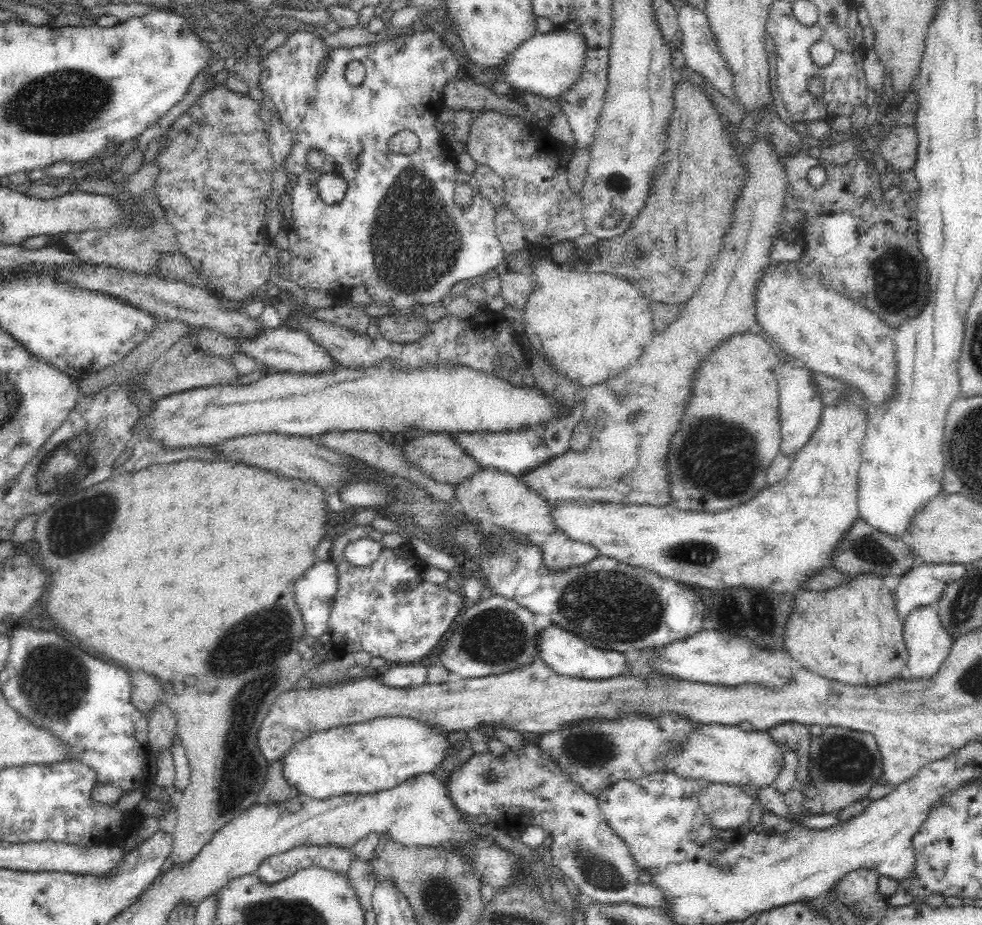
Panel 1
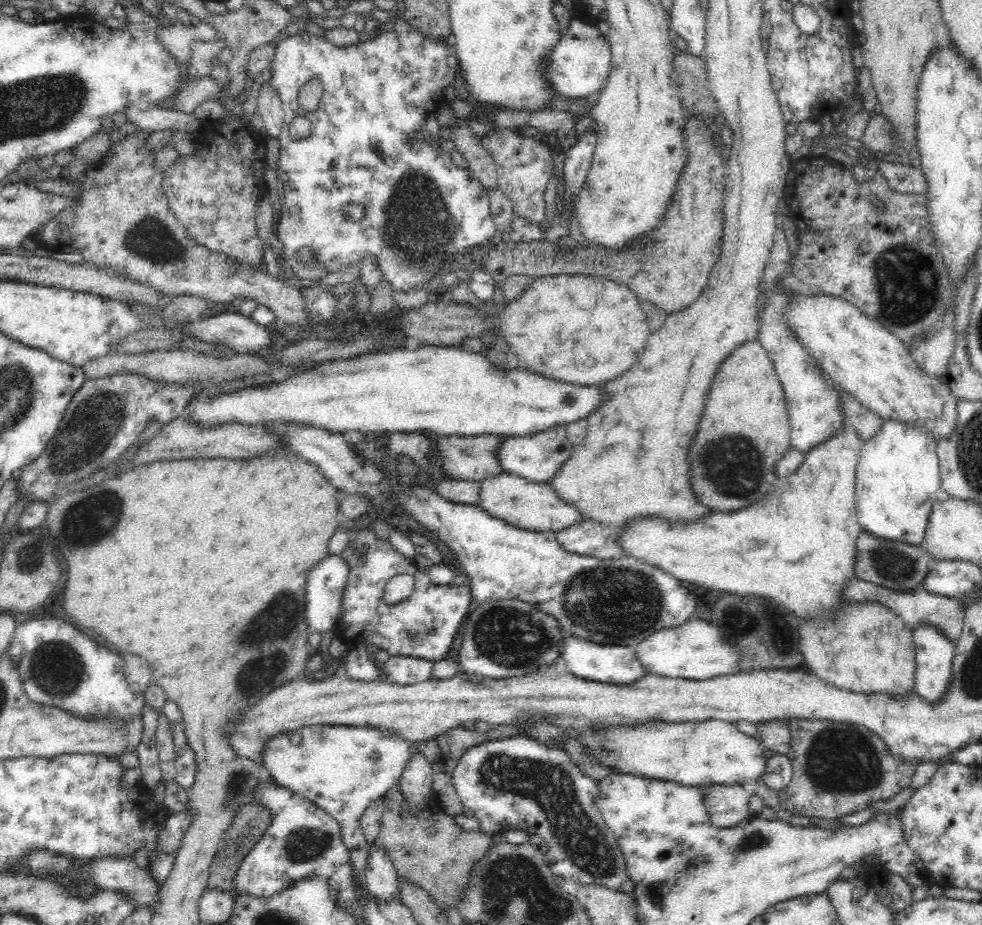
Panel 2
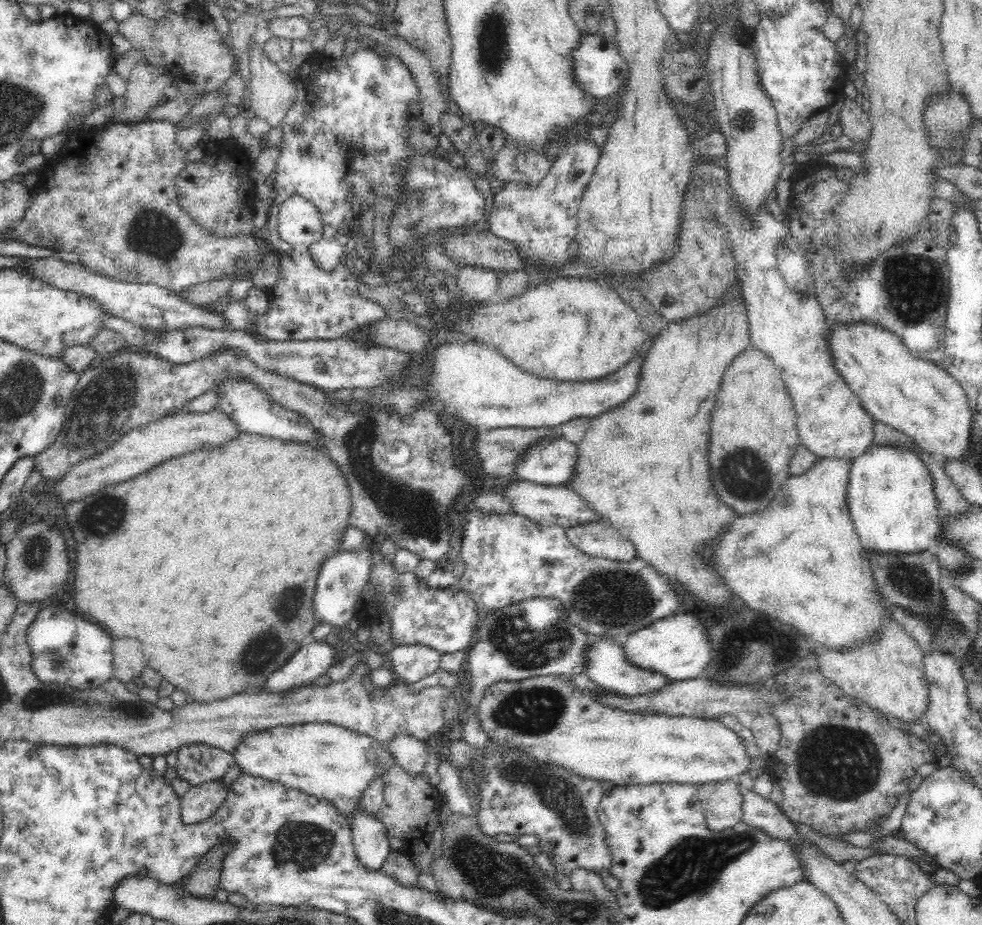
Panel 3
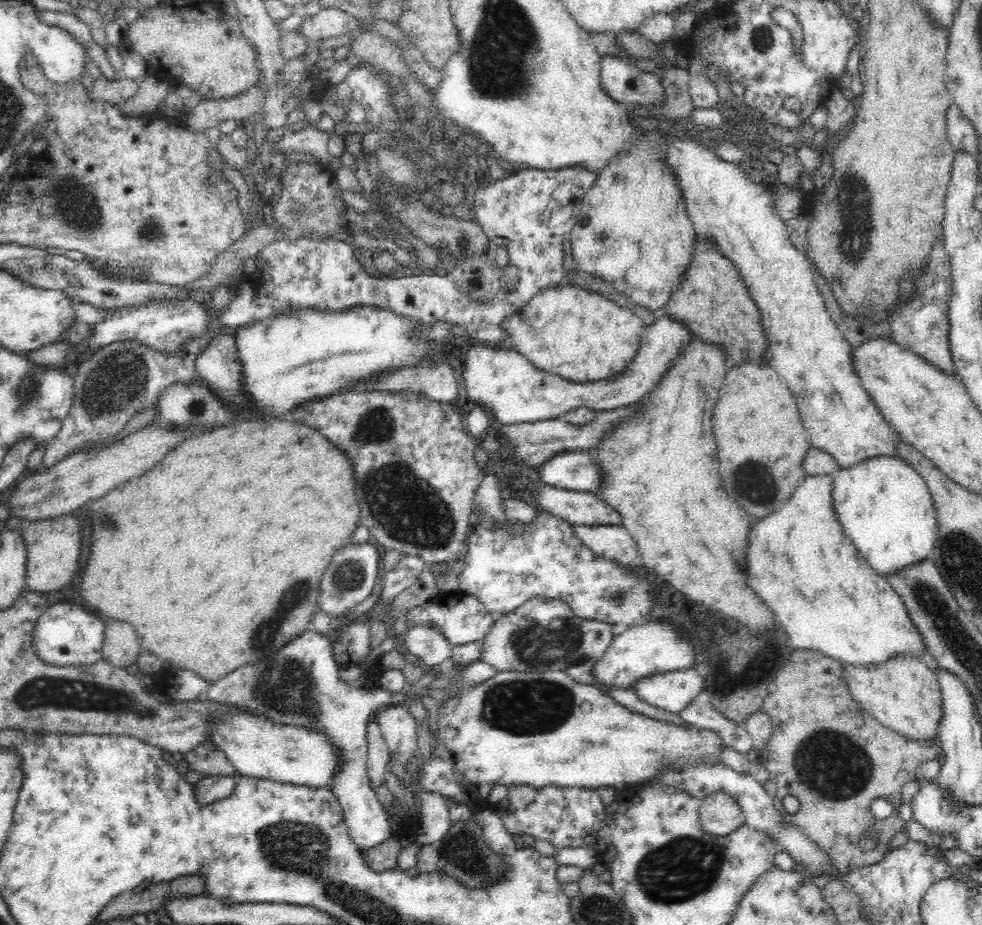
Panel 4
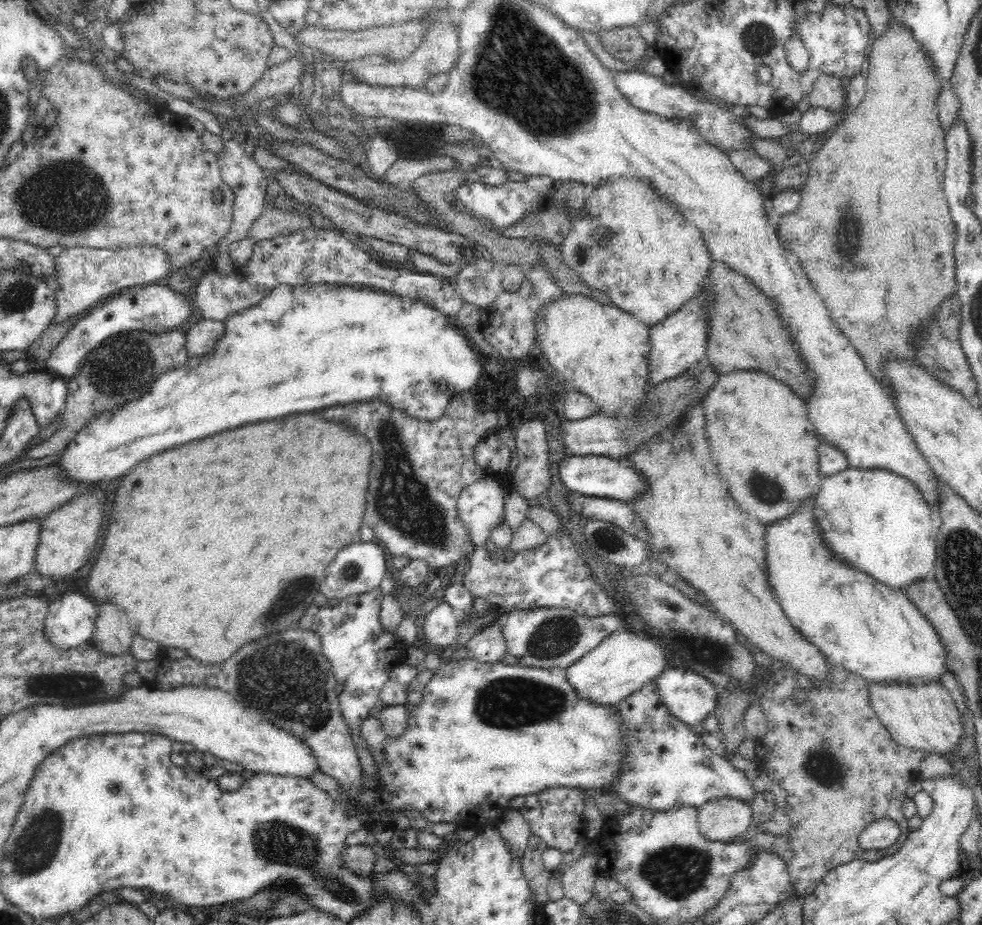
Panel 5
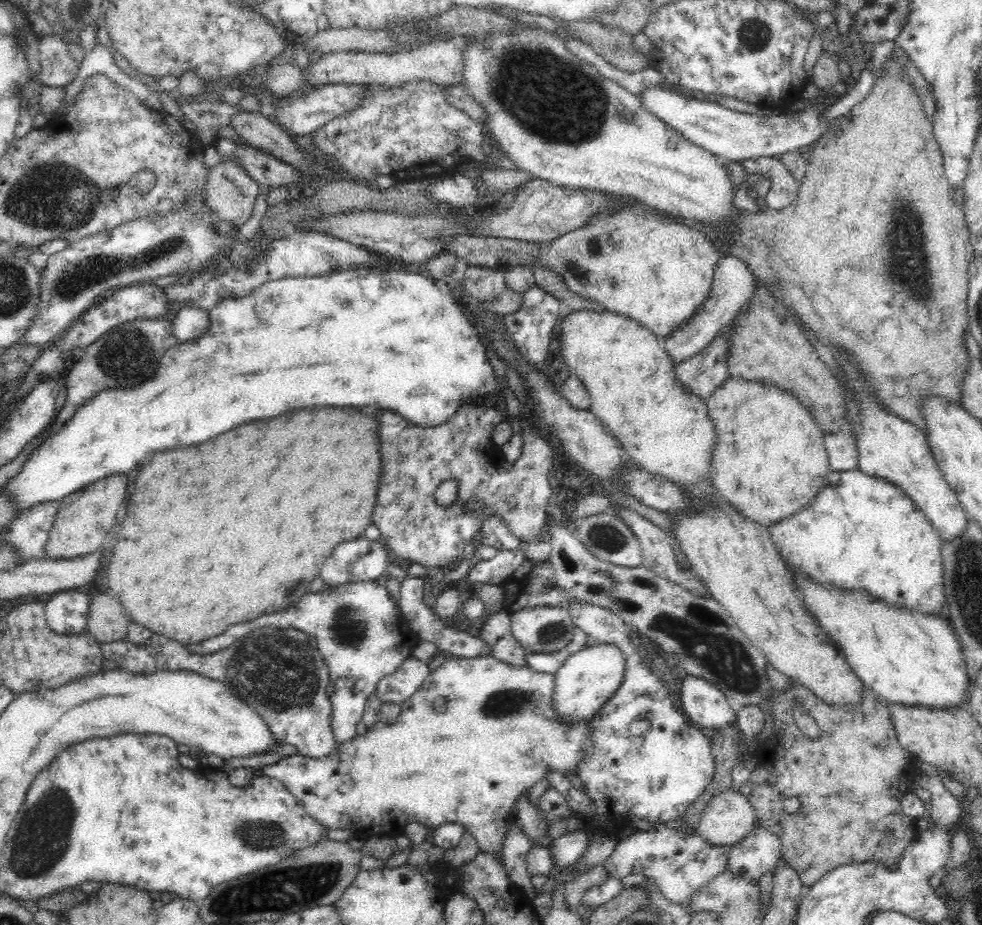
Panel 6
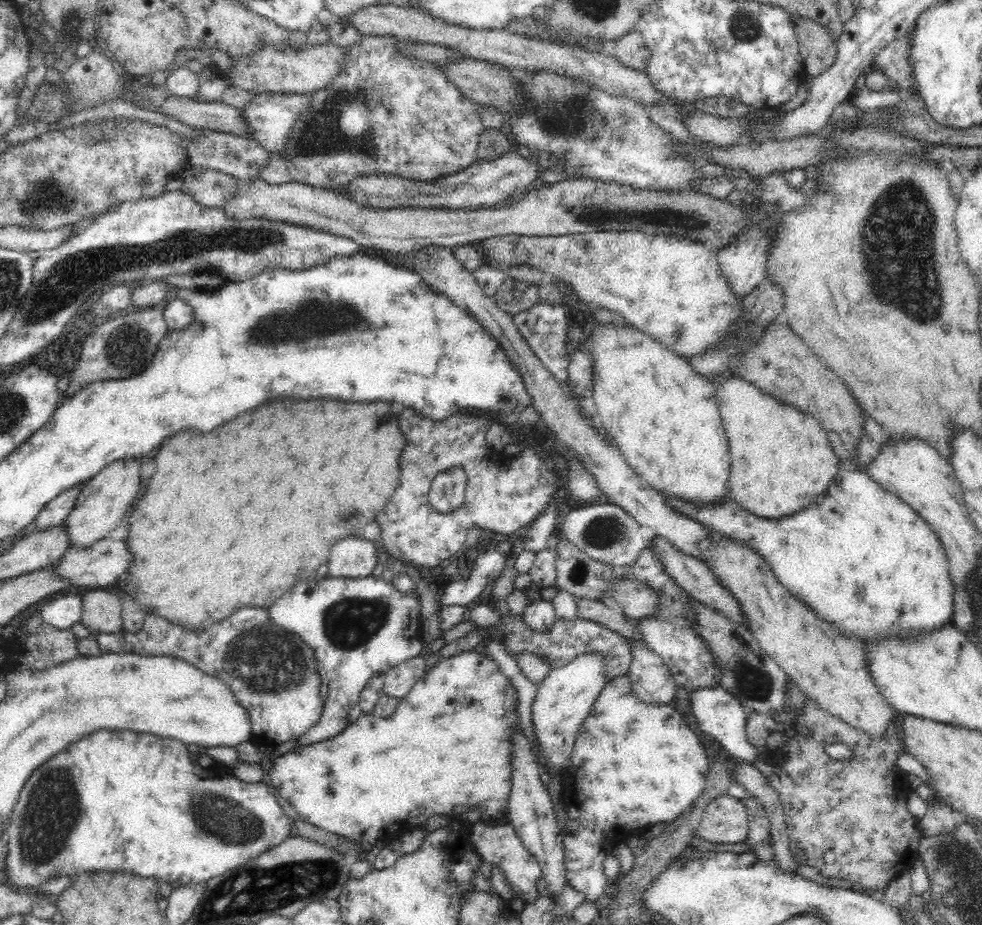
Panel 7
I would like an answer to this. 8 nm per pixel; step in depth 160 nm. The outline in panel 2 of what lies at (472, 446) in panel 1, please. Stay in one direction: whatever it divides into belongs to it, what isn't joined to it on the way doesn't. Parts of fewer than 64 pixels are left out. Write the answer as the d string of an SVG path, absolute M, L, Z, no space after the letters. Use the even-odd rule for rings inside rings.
M556 424L542 432L526 436L503 437L498 444L497 457L502 470L512 472L528 481L548 483L552 474L562 466L573 452L573 444L567 439L567 424Z

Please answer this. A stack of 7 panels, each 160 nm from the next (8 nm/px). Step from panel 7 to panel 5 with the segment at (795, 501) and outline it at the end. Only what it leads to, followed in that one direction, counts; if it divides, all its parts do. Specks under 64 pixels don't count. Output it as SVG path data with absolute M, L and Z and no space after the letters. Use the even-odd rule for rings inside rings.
M736 370L728 374L718 374L714 386L707 393L703 407L707 441L718 474L729 495L744 512L766 526L780 518L786 518L796 510L796 506L800 506L800 502L819 492L823 478L818 473L818 433L808 421L804 400L787 384L762 371Z

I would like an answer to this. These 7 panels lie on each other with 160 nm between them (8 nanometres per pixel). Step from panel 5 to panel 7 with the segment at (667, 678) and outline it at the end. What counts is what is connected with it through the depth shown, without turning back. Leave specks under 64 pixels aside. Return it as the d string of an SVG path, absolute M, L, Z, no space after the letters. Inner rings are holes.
M705 687L690 692L690 702L692 714L696 717L700 730L719 740L721 746L728 750L730 756L751 765L759 760L765 747L750 744L745 731L747 715L730 692L721 687Z

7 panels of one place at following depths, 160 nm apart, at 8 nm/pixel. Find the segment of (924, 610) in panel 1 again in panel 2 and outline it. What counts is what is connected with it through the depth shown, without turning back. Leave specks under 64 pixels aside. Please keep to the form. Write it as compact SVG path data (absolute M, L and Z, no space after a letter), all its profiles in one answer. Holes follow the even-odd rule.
M922 622L912 632L915 645L914 691L926 702L938 702L948 689L955 644L942 630Z

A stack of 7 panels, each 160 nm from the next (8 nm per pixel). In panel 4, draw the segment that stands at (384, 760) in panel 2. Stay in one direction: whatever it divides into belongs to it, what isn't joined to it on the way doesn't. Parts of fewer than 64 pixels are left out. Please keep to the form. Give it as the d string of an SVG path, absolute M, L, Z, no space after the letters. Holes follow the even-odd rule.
M234 714L214 722L210 741L226 754L238 775L282 784L332 790L334 777L343 765L339 750L329 741L327 734L249 714Z

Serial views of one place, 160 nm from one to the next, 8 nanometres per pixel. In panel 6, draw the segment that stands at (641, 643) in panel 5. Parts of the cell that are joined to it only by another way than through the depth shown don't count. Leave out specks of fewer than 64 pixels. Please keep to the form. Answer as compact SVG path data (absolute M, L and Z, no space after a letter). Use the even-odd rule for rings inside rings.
M586 643L579 652L572 654L558 668L556 676L556 692L553 704L562 723L590 721L603 707L616 690L620 690L626 676L627 659L624 652L611 643Z

